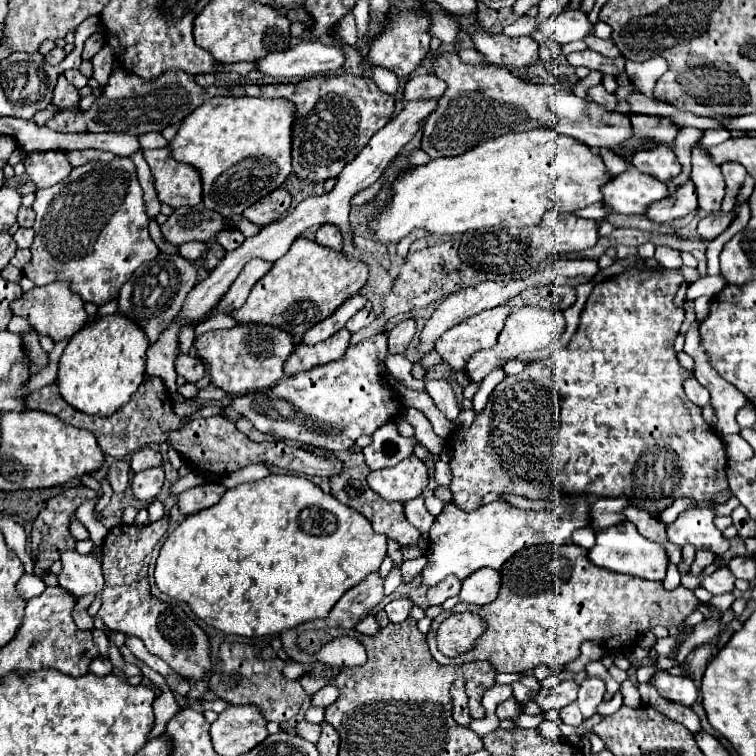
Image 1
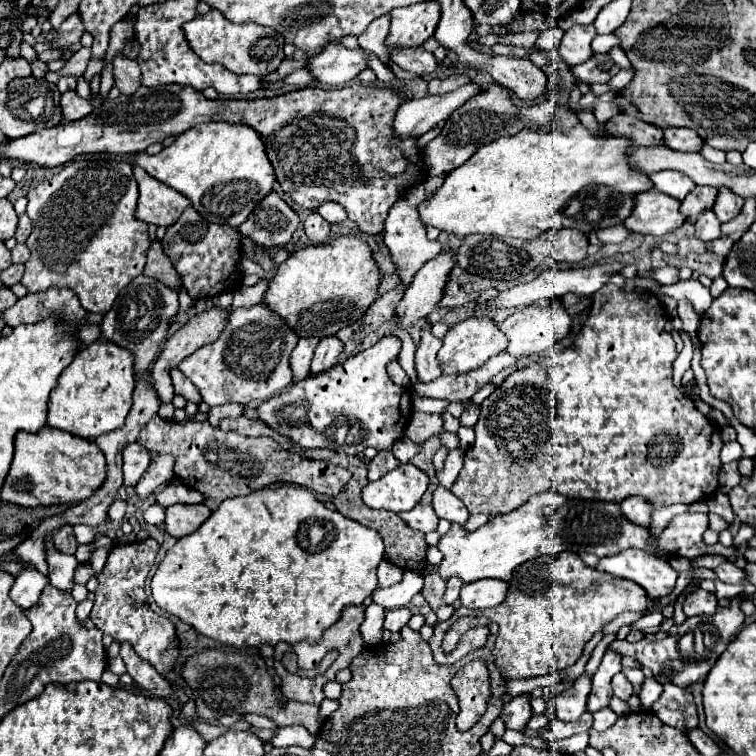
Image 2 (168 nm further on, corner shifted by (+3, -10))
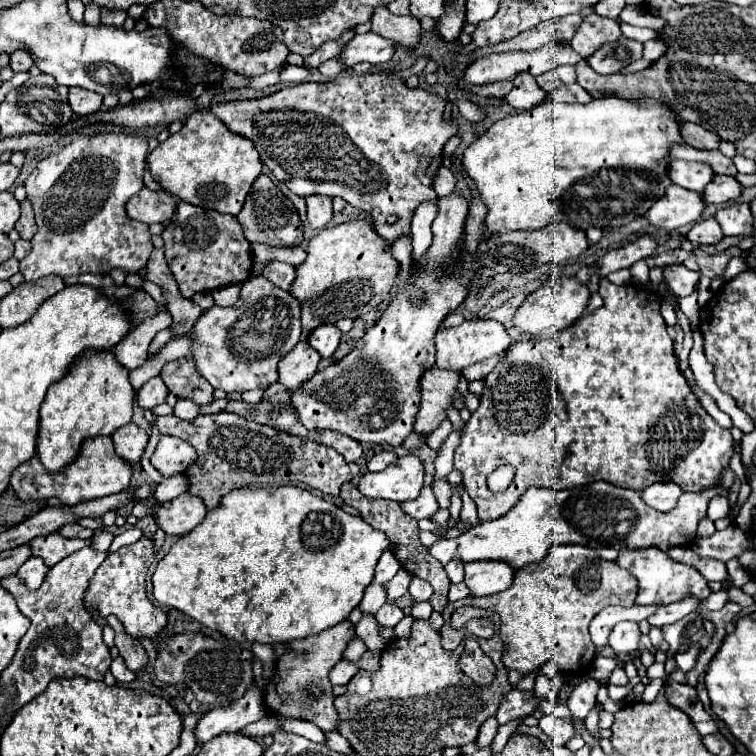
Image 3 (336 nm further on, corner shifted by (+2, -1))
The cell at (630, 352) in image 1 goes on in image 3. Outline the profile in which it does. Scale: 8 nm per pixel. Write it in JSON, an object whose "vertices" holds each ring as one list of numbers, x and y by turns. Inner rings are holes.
{"vertices":[[608,279,600,281,600,291,598,291,604,299,604,307,600,307,594,313,588,313,586,317,582,317,582,321,576,321,570,329,564,329,558,333,558,337,550,337,550,339,534,339,534,341,522,341,522,343,512,343,506,351,506,357,494,367,494,371,484,379,484,395,480,399,480,407,472,413,470,421,462,427,462,437,460,437,460,445,454,451,454,467,462,473,464,477,464,487,466,493,472,497,472,501,478,507,478,517,482,521,490,521,490,519,498,519,504,513,508,513,520,499,520,495,528,489,528,487,550,487,550,489,572,489,572,487,582,487,586,483,592,481,606,481,606,483,614,483,618,487,626,487,626,489,646,489,648,485,654,483,676,483,680,485,684,491,706,491,712,489,720,483,722,473,726,469,730,469,730,459,734,455,734,447,732,447,732,435,728,429,722,429,708,413,706,409,700,405,700,399,694,395,694,391,688,387,688,381,684,379,684,375,678,369,678,361,674,357,674,341,666,331,666,323,660,315,660,295,644,291,636,285,612,285],[500,465,512,465,516,469,516,477,512,481,512,485,502,491,502,493,492,493,486,487,486,477,490,471,494,471]]}

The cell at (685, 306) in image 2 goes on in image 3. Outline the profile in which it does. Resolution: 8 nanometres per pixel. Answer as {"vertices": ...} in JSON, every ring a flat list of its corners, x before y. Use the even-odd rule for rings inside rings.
{"vertices":[[674,263,674,265,666,265,664,269,664,281,666,285,674,291,674,295,678,297,684,297,684,295,690,295,698,281,700,281,700,273,694,273,690,269,686,269,682,263]]}

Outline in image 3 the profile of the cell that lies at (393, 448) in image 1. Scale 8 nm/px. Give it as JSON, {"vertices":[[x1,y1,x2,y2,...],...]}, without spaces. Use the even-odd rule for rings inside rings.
{"vertices":[[382,451,376,453,370,461,368,461,368,471,382,471,386,469,390,463,394,463,398,459,398,455,394,451]]}

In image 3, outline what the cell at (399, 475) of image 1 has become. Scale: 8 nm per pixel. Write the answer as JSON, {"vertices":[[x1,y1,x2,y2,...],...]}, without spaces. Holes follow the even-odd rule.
{"vertices":[[416,455,398,457,380,473,366,473,358,481,358,489,368,499,392,499,410,501,418,497,422,489,424,465]]}

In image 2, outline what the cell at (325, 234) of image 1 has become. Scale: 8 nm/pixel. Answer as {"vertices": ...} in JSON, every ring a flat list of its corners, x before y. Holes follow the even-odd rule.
{"vertices":[[311,214,305,220,305,234,313,244,325,244,329,240,329,222,323,220,319,214]]}

